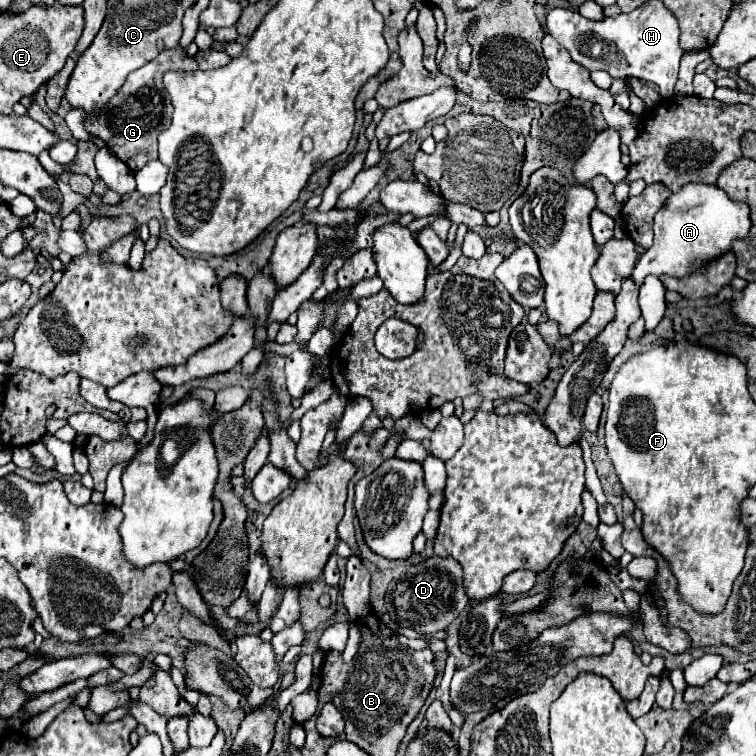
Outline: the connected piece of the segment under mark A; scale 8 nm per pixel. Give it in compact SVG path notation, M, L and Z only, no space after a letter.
M688 183L674 193L668 203L654 217L654 245L638 259L632 281L636 287L644 283L648 275L672 275L684 277L704 263L720 257L722 251L732 247L734 239L744 239L750 231L748 205L732 203L724 191L716 185Z

